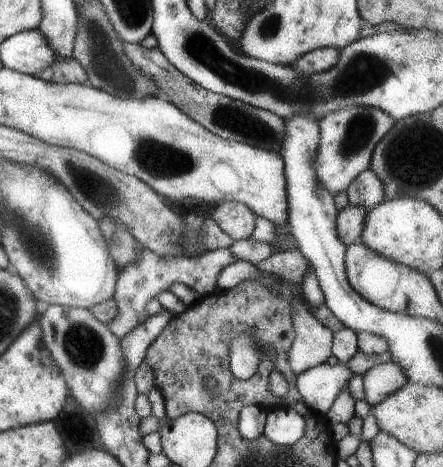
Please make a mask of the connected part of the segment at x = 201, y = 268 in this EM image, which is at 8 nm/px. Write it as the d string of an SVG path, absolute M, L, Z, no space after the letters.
M141 244L139 246L141 246L139 258L133 264L129 264L125 270L118 270L117 289L113 296L113 300L117 302L117 316L107 324L107 328L110 328L119 338L123 338L125 334L129 334L133 328L137 328L149 318L150 314L147 314L145 306L156 295L157 289L181 282L201 293L201 297L210 295L215 291L217 274L226 266L239 260L233 256L230 248L213 249L199 258L190 259L181 256L159 258L149 248Z

